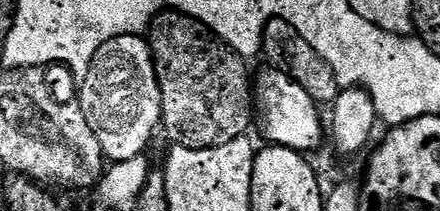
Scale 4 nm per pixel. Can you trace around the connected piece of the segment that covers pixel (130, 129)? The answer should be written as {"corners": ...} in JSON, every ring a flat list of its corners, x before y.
{"corners":[[139,35,109,39,93,55,87,73,82,74,83,86,77,103,101,143,101,151,108,162,128,161,144,156,147,144,163,120,161,87,151,58,151,46]]}

